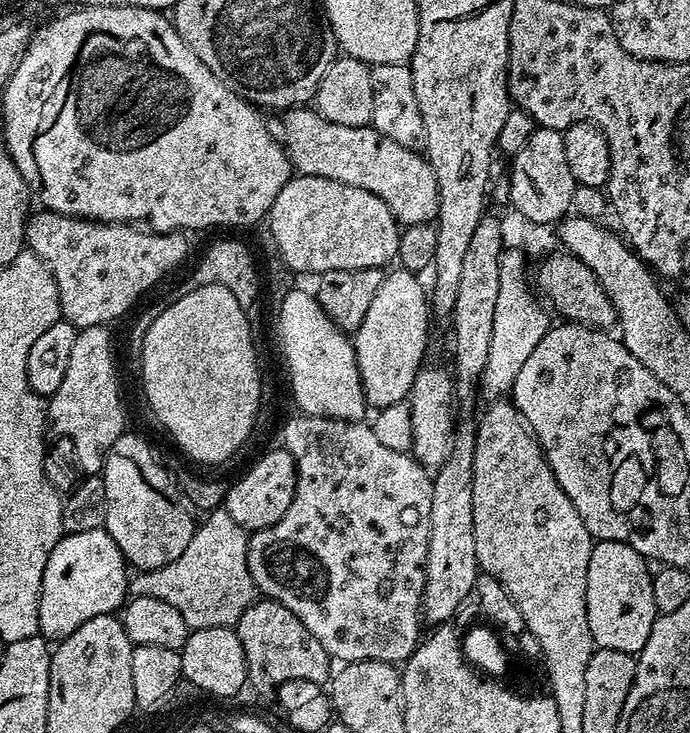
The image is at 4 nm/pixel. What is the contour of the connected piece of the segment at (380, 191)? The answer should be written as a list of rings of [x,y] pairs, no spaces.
[[[308,106],[289,108],[283,116],[284,125],[278,136],[288,153],[288,161],[299,175],[330,178],[382,198],[401,226],[435,221],[439,205],[436,183],[427,159],[419,151],[398,146],[398,142],[386,138],[386,134],[378,134],[371,126],[338,126],[338,122],[322,118]]]

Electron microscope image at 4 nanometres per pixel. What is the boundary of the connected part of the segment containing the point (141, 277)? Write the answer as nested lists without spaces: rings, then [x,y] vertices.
[[[36,210],[33,216],[31,213],[24,226],[27,251],[33,252],[50,270],[58,288],[61,317],[77,330],[96,330],[99,324],[108,324],[128,311],[131,313],[136,299],[139,301],[145,294],[151,293],[169,275],[167,272],[171,268],[183,262],[188,244],[182,237],[180,232],[153,232],[140,226],[106,224],[47,210]]]

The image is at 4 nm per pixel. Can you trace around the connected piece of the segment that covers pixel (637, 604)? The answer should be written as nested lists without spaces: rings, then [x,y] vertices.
[[[596,540],[593,543],[590,566],[586,574],[586,610],[593,641],[599,647],[638,654],[646,646],[646,638],[650,638],[652,624],[658,615],[654,606],[653,573],[650,568],[648,572],[648,567],[650,564],[645,557],[640,556],[633,548],[622,542]]]

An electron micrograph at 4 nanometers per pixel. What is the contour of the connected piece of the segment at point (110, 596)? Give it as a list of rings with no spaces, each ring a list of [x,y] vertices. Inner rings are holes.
[[[102,526],[61,535],[54,550],[50,550],[50,558],[46,558],[46,570],[42,574],[39,635],[49,642],[59,642],[74,634],[74,630],[78,630],[82,622],[90,622],[90,618],[119,613],[129,595],[130,574],[127,571],[129,569],[124,555],[118,550],[114,538],[110,538],[110,534]]]

